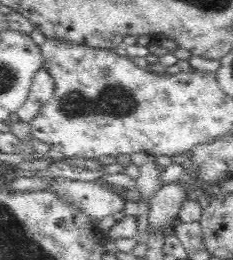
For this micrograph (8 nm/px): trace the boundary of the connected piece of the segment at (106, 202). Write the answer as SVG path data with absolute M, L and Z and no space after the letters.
M58 178L44 191L56 192L66 202L76 204L96 225L102 217L124 210L125 200L114 191L106 190L102 181L88 182Z

